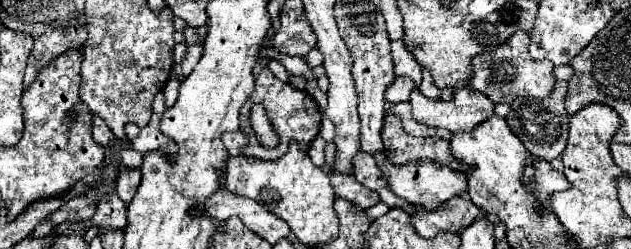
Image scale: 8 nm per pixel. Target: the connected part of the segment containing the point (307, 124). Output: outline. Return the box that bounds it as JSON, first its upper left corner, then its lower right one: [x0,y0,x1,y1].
[239,66,321,160]

